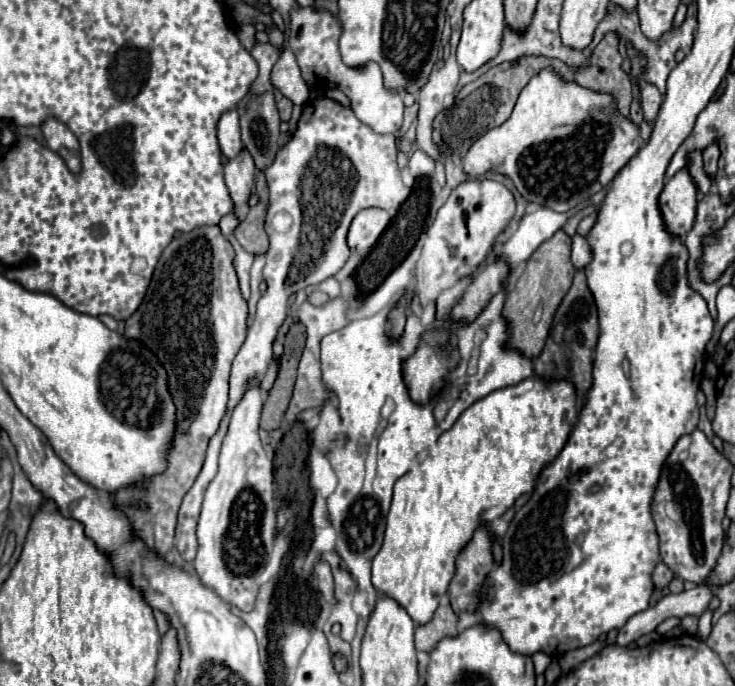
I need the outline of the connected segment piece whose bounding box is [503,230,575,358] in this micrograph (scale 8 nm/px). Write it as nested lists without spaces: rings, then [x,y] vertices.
[[[559,230],[555,232],[553,238],[543,242],[537,248],[537,252],[525,262],[523,272],[515,278],[515,282],[511,284],[507,292],[503,314],[509,320],[509,346],[511,348],[517,348],[529,358],[537,358],[541,354],[553,316],[573,282],[573,274],[575,274],[575,268],[571,264],[571,236]]]

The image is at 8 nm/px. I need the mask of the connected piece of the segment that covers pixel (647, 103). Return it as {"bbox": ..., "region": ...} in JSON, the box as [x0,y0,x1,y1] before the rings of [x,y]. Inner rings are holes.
{"bbox":[641,82,663,126],"region":[[[645,82],[641,88],[641,106],[645,112],[645,122],[649,126],[655,126],[655,118],[657,118],[657,112],[661,108],[661,102],[663,102],[661,92],[653,84]]]}

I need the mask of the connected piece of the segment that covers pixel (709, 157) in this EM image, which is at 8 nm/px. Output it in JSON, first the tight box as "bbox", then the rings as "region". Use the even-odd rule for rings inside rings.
{"bbox":[703,144,719,182],"region":[[[717,144],[707,146],[703,150],[703,170],[711,178],[711,182],[715,180],[715,174],[717,174],[717,160],[719,160],[719,146]]]}

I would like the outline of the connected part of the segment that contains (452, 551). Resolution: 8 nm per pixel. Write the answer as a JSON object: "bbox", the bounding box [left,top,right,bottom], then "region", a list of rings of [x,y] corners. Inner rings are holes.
{"bbox":[373,374,579,624],"region":[[[537,374],[515,386],[499,388],[467,408],[459,420],[439,436],[437,444],[417,456],[409,472],[395,482],[385,540],[373,558],[373,586],[379,594],[395,598],[415,624],[429,622],[439,606],[451,608],[447,586],[455,572],[455,556],[481,524],[491,524],[511,508],[521,494],[533,490],[539,472],[563,450],[577,416],[579,396],[575,386],[569,380],[543,380]]]}

